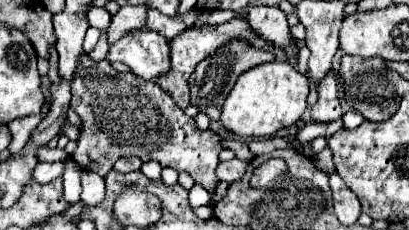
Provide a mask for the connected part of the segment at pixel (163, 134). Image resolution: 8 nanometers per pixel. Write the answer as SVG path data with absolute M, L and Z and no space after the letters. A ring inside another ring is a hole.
M86 55L72 83L70 107L80 115L84 125L76 141L78 147L72 153L80 169L98 171L98 175L104 177L116 159L134 155L142 161L158 161L162 167L186 171L194 183L214 193L218 181L214 171L222 149L218 135L210 129L200 131L194 119L186 117L160 87L150 87L150 83L138 79L134 73L118 73L108 61L94 63Z

